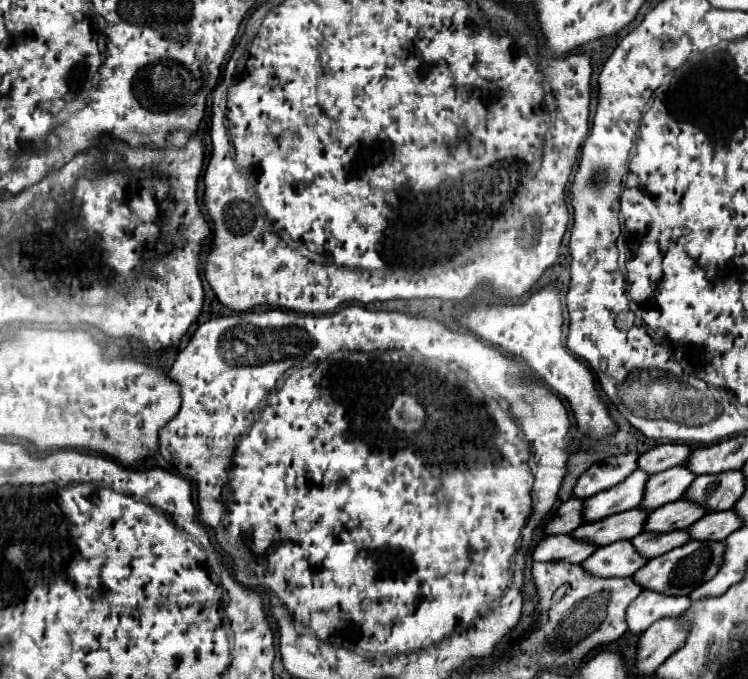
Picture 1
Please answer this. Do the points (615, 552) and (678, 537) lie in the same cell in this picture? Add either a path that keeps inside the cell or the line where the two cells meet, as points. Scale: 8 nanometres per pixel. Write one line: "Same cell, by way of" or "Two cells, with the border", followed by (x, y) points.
Two cells, with the border (631, 540), (632, 545), (635, 545), (636, 549), (639, 550), (641, 554), (644, 554), (644, 557), (647, 557), (649, 560)

